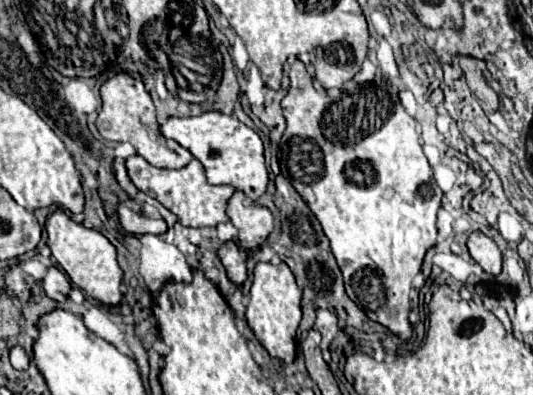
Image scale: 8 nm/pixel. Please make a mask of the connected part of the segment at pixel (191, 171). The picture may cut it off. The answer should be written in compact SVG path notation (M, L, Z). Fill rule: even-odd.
M130 156L126 160L128 176L136 184L138 190L146 192L154 200L158 200L162 206L166 206L170 212L174 212L184 226L190 228L206 228L206 226L216 226L220 222L228 222L226 216L226 204L230 196L234 194L232 186L212 186L206 182L204 176L204 166L200 160L192 160L188 166L180 170L164 170L148 164L142 156Z

